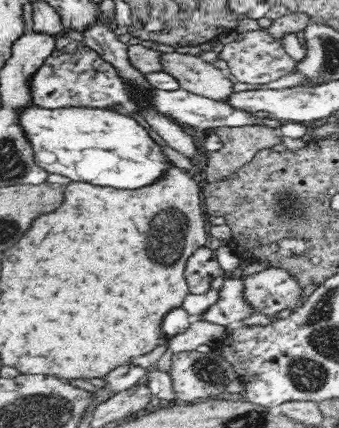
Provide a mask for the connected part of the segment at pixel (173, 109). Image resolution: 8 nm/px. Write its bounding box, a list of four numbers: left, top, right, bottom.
[28,44,285,131]

